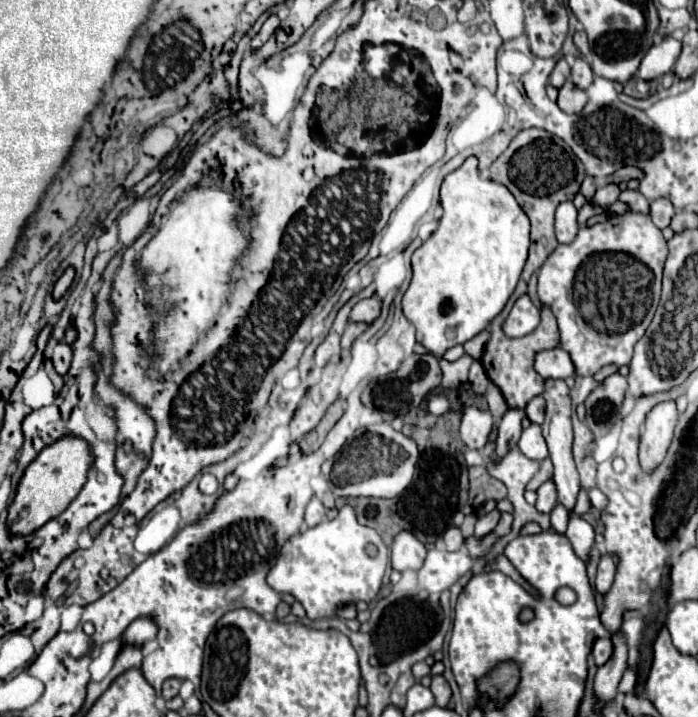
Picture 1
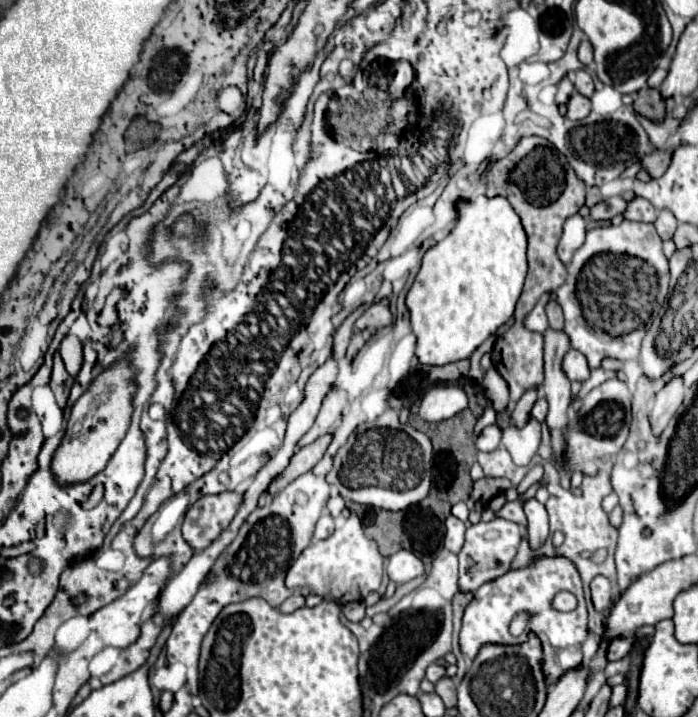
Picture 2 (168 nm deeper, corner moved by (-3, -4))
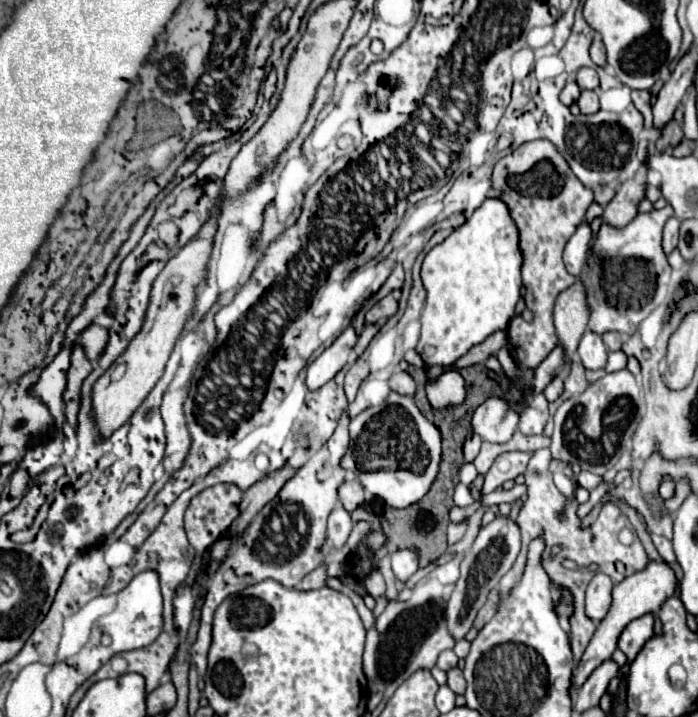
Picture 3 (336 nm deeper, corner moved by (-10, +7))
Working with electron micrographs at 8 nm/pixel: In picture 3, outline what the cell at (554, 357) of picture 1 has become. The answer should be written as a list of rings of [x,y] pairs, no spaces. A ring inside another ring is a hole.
[[[586,330],[586,334],[582,336],[580,344],[578,344],[578,356],[580,362],[586,370],[600,370],[606,366],[606,346],[602,342],[602,338],[590,330]]]

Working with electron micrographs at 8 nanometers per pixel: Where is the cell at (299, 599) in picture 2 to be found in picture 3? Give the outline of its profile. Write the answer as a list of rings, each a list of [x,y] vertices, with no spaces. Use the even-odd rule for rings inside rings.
[[[318,566],[316,570],[312,570],[298,586],[298,590],[316,590],[316,588],[322,588],[326,582],[326,566]]]

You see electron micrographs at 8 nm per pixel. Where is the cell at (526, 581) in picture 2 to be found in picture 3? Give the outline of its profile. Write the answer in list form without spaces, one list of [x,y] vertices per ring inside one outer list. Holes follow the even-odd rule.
[[[558,588],[558,598],[554,604],[554,612],[560,618],[570,618],[572,616],[572,592],[568,588]]]

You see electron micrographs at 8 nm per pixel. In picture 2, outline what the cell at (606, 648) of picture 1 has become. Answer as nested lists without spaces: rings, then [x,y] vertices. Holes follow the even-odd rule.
[[[619,637],[619,639],[613,639],[613,643],[609,643],[609,655],[607,655],[607,659],[609,661],[623,659],[631,651],[633,641],[635,641],[635,637]]]

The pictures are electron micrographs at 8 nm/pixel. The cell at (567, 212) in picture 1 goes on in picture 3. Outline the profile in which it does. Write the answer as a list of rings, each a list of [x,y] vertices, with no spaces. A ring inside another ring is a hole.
[[[584,220],[576,232],[572,234],[572,238],[568,240],[566,248],[564,248],[564,264],[566,264],[566,270],[572,274],[572,276],[578,276],[582,266],[586,264],[586,256],[588,256],[588,246],[590,246],[590,240],[592,240],[592,228],[590,224]]]

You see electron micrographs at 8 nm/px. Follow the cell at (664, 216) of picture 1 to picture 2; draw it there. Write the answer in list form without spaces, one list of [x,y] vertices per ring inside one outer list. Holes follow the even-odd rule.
[[[661,211],[659,217],[657,217],[657,221],[655,221],[655,227],[657,227],[659,237],[663,241],[667,241],[667,239],[673,237],[673,233],[677,229],[677,219],[675,219],[675,215],[671,211]]]

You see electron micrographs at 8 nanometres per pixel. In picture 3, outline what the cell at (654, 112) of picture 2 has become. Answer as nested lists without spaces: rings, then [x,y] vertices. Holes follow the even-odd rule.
[[[672,118],[672,120],[660,130],[660,138],[656,140],[656,148],[658,148],[660,152],[664,152],[666,146],[674,146],[674,144],[678,144],[680,140],[682,140],[682,128],[680,128],[680,124]]]

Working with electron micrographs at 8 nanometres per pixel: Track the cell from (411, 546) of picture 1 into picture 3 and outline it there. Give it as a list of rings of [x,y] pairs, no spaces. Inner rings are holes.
[[[410,548],[396,550],[392,554],[392,570],[394,570],[398,580],[406,582],[418,570],[418,554]]]

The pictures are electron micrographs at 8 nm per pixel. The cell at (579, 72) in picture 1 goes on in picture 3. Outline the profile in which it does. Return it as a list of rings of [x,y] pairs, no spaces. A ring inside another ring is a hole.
[[[580,68],[580,70],[576,72],[576,82],[578,82],[578,86],[584,88],[584,90],[596,90],[598,84],[600,84],[598,74],[596,74],[594,68]]]

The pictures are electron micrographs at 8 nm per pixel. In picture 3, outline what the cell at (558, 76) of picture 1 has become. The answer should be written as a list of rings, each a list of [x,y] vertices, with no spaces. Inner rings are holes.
[[[570,78],[570,80],[566,82],[566,86],[564,86],[562,94],[560,94],[560,100],[562,100],[566,106],[570,106],[572,102],[576,102],[576,100],[578,100],[578,96],[580,96],[580,86]]]

